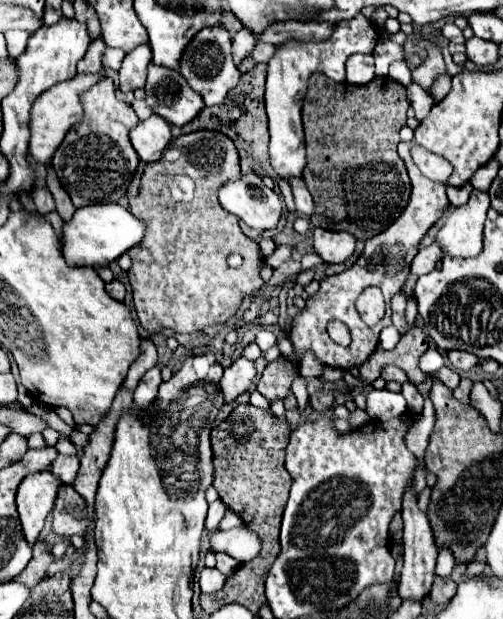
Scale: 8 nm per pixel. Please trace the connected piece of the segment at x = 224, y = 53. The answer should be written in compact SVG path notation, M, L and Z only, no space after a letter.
M207 27L201 29L185 47L181 63L179 63L179 73L187 79L187 83L203 97L205 105L219 105L225 101L227 93L239 83L241 71L233 63L233 53L231 53L231 37L227 29L223 27Z

